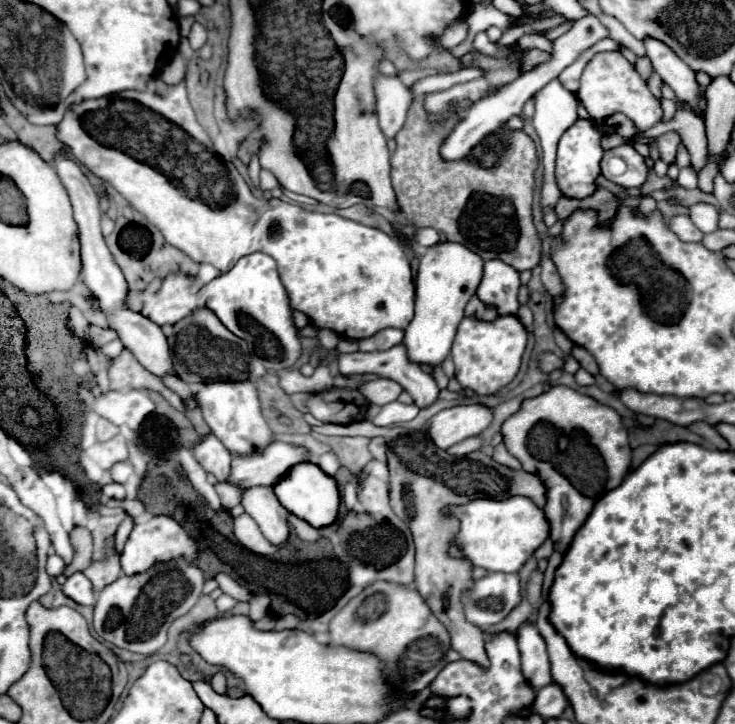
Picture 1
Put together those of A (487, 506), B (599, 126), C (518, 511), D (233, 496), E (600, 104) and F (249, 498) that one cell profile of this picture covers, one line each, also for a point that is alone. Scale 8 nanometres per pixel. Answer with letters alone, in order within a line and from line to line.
A C
B
D
E
F

